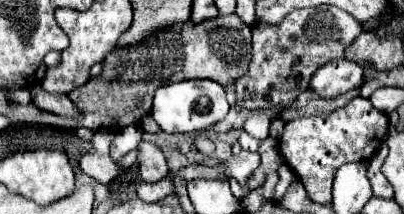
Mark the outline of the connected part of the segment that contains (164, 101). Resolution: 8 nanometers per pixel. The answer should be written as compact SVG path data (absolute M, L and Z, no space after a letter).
M186 80L180 84L166 84L160 86L154 94L154 104L150 110L150 116L156 120L156 124L164 132L196 132L206 130L210 124L222 120L230 110L230 104L226 102L226 92L218 82L212 80Z

